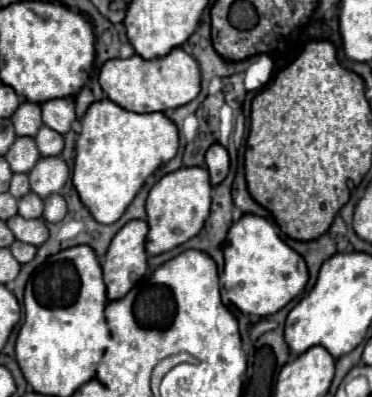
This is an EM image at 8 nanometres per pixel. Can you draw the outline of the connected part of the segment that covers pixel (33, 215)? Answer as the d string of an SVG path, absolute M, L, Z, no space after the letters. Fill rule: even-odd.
M29 193L19 199L19 215L25 219L39 219L43 213L43 199L35 193Z

